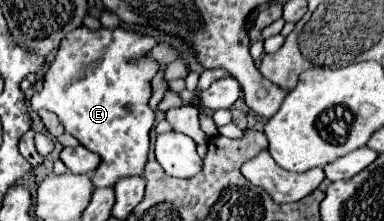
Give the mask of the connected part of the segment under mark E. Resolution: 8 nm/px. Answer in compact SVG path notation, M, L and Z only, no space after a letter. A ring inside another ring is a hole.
M80 26L68 34L70 36L64 36L64 40L60 42L54 62L46 66L42 92L30 98L32 110L46 108L54 112L62 120L68 134L76 136L80 144L86 146L88 150L100 154L102 158L100 168L94 170L90 176L94 186L114 186L116 180L122 176L136 176L136 174L140 176L148 160L150 128L154 126L154 112L148 108L148 100L152 96L150 82L160 68L158 62L152 60L148 54L154 46L160 44L160 40L154 36L144 36L132 30L124 30L122 26L100 28L100 30L90 30L86 26ZM130 58L136 58L136 64L128 64Z

